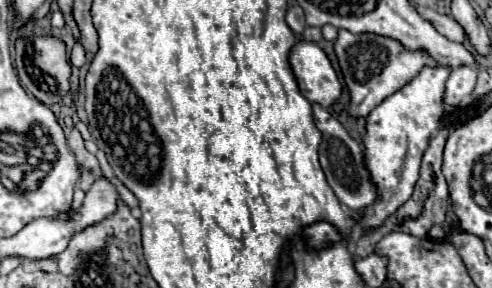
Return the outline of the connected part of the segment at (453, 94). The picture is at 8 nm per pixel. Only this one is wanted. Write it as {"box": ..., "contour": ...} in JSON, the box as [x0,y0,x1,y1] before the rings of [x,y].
{"box":[445,67,476,107],"contour":[[[456,67],[446,83],[445,106],[466,107],[472,103],[471,94],[476,85],[476,69]]]}

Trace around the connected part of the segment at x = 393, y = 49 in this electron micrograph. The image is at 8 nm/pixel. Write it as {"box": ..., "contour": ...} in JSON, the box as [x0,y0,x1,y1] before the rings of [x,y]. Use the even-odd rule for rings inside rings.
{"box":[334,29,436,117],"contour":[[[340,29],[334,49],[350,89],[350,113],[354,117],[366,117],[378,103],[408,83],[408,79],[412,79],[412,75],[416,75],[422,65],[436,65],[434,59],[424,55],[424,51],[404,51],[404,47],[400,47],[400,43],[394,39],[384,39],[372,33],[354,35],[346,29]]]}

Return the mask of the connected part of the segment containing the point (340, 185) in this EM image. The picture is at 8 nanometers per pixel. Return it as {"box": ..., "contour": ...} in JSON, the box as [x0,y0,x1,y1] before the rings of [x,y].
{"box":[312,103,376,211],"contour":[[[318,103],[312,105],[314,107],[314,125],[318,127],[318,131],[322,133],[322,143],[320,143],[320,165],[324,169],[324,175],[330,183],[330,187],[334,189],[336,197],[340,199],[342,205],[350,207],[352,211],[356,209],[364,209],[368,205],[372,205],[372,201],[376,199],[376,189],[372,187],[370,179],[368,179],[368,171],[364,167],[364,157],[362,157],[362,147],[358,141],[354,141],[348,131],[340,125],[338,119],[334,119],[324,107],[320,107]]]}

